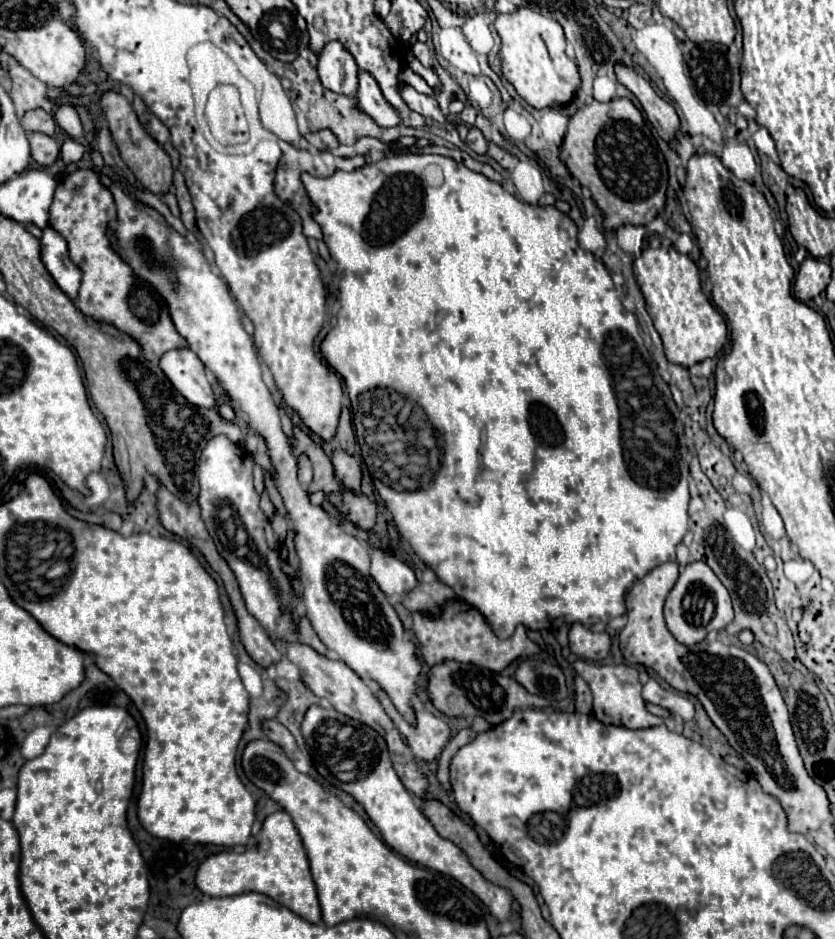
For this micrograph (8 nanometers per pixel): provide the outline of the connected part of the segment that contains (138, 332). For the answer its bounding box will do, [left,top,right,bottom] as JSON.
[50,169,188,363]

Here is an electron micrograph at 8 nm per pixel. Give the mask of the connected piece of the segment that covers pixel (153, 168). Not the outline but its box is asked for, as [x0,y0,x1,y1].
[102,91,174,195]

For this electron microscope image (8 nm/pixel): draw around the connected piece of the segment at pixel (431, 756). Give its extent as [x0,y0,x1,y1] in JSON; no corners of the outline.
[376,689,450,761]

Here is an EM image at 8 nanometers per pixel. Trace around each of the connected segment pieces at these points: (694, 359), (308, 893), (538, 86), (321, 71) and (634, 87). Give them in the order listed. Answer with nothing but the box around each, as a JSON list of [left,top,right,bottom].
[[634,247,726,367],[196,811,322,923],[494,9,580,109],[318,41,358,95],[614,63,680,143]]

